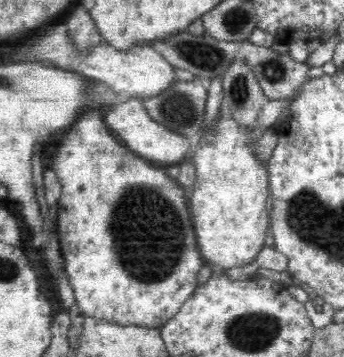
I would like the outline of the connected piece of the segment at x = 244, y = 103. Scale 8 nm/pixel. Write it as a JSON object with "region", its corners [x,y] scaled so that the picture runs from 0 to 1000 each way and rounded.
{"region":[[[686,168],[642,213],[651,280],[642,325],[677,331],[698,353],[747,342],[762,300],[782,283],[741,207],[706,168]]]}

